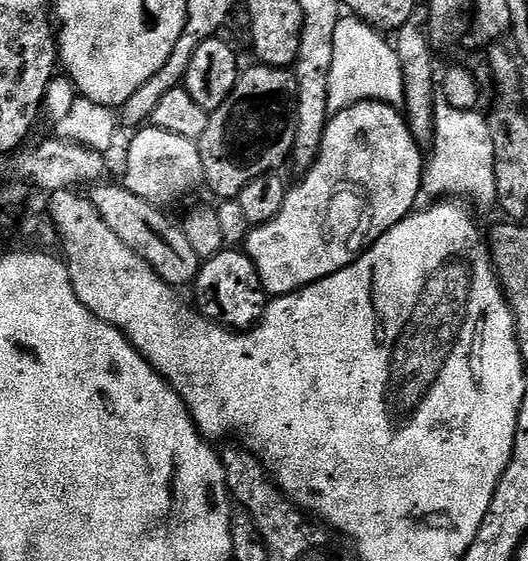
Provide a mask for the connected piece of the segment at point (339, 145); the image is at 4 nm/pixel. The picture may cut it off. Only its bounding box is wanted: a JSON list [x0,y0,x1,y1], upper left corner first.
[243,103,423,297]

